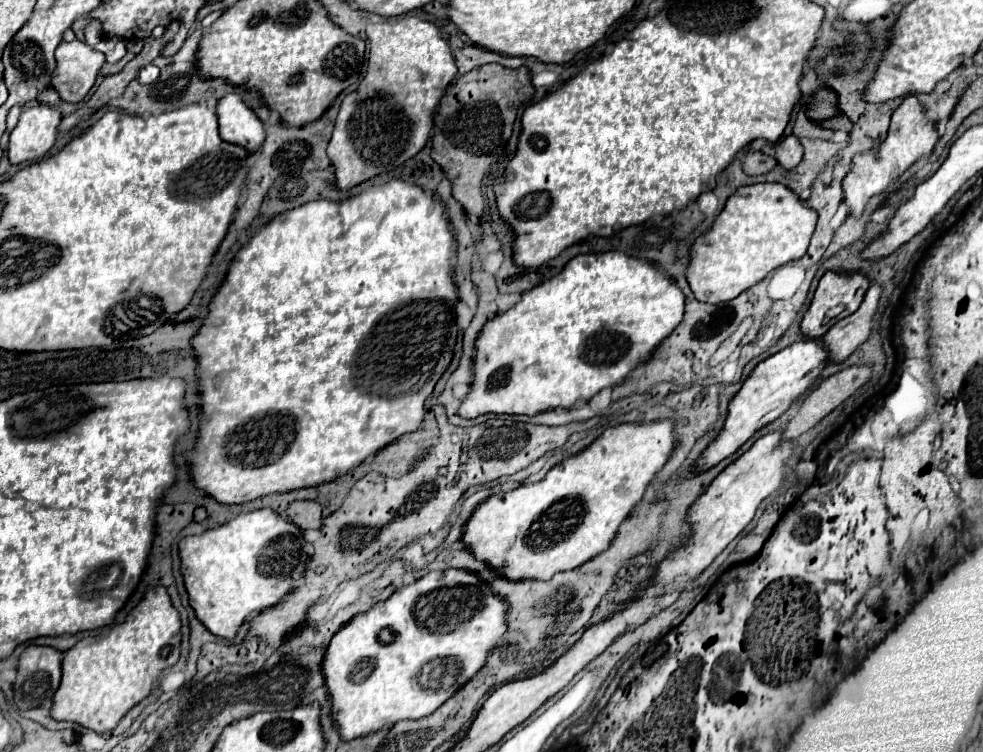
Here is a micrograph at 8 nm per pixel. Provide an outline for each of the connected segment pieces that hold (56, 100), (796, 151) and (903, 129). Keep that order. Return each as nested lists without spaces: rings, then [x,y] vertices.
[[[48,88],[40,93],[37,100],[51,106],[59,106],[62,103],[58,93],[52,88]]]
[[[786,136],[778,144],[766,146],[764,152],[770,154],[772,158],[776,158],[778,164],[784,166],[786,170],[796,168],[800,164],[802,156],[804,156],[804,148],[802,148],[802,144],[800,144],[800,140],[796,136]]]
[[[914,96],[904,98],[904,102],[894,110],[892,114],[892,122],[890,122],[890,130],[886,140],[882,142],[880,148],[854,156],[852,160],[852,170],[850,174],[844,178],[842,182],[842,190],[844,190],[844,202],[848,206],[848,216],[852,218],[860,218],[864,214],[864,208],[868,204],[868,200],[872,196],[880,196],[890,184],[894,184],[916,160],[920,160],[922,156],[932,154],[934,144],[938,142],[938,134],[936,128],[928,122],[924,110],[920,108],[918,100]]]

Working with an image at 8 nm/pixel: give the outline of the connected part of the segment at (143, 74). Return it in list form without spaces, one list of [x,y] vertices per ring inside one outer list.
[[[148,64],[148,66],[144,66],[144,68],[140,70],[138,82],[140,82],[140,84],[152,84],[152,82],[158,78],[158,74],[160,74],[160,70],[158,70],[154,64]]]

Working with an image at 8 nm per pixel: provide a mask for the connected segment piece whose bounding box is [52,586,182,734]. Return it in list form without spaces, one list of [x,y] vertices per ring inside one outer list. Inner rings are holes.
[[[164,586],[148,588],[142,602],[128,614],[124,624],[114,626],[98,636],[86,636],[64,654],[62,682],[54,696],[52,718],[78,722],[98,734],[112,732],[130,708],[134,708],[138,702],[150,696],[152,688],[158,686],[162,670],[174,666],[180,660],[180,642],[182,642],[182,622],[178,610],[172,604],[172,598],[168,596]]]

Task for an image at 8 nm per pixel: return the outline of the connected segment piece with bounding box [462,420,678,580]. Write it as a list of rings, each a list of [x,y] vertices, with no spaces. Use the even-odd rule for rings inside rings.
[[[676,420],[620,424],[604,430],[604,434],[576,456],[556,464],[540,482],[522,484],[512,492],[494,494],[484,500],[470,516],[462,540],[480,556],[488,560],[502,576],[512,580],[548,580],[556,572],[574,570],[594,556],[610,548],[620,524],[630,516],[652,478],[664,468],[676,448]]]

